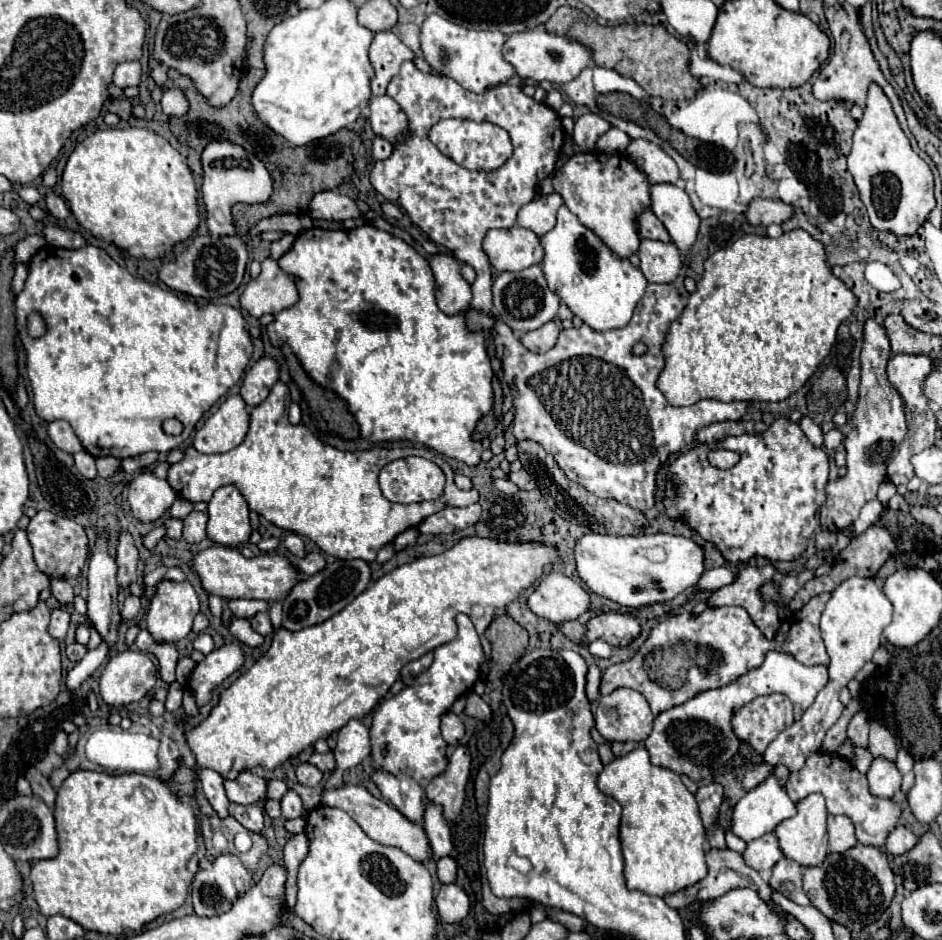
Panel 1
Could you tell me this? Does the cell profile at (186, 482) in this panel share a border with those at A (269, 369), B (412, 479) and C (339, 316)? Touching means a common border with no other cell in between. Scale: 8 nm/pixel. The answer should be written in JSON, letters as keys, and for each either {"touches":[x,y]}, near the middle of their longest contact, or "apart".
{"A":{"touches":[265,397]},"B":{"touches":[421,501]},"C":{"touches":[432,449]}}

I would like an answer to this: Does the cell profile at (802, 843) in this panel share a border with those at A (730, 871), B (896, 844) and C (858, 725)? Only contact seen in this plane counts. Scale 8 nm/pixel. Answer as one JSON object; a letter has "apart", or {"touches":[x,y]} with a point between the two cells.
{"A":"apart","B":"apart","C":"apart"}

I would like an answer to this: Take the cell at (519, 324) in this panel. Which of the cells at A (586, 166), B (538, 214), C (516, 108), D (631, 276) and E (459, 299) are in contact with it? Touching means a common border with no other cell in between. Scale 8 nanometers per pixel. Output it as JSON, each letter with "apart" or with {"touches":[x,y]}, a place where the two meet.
{"A":"apart","B":"apart","C":{"touches":[492,294]},"D":{"touches":[549,286]},"E":"apart"}

